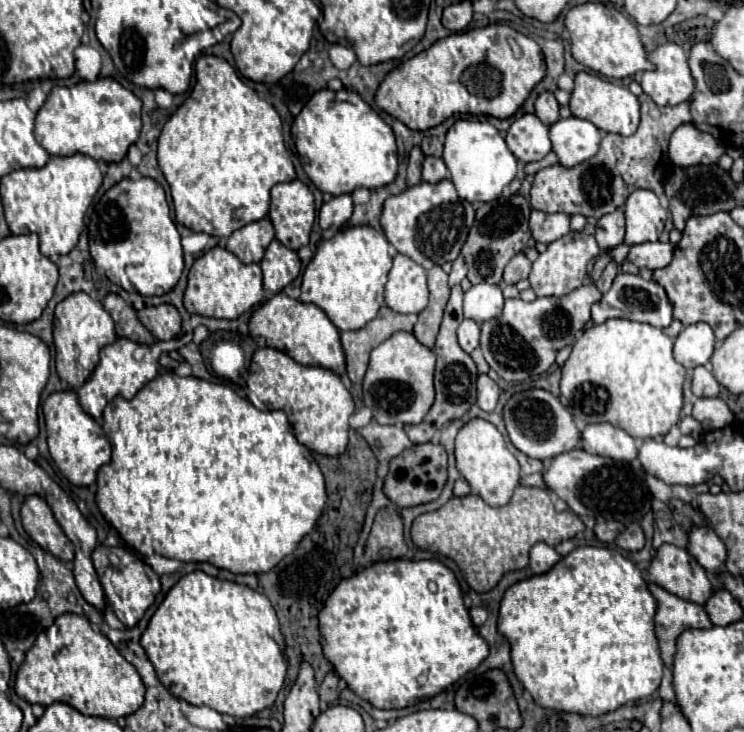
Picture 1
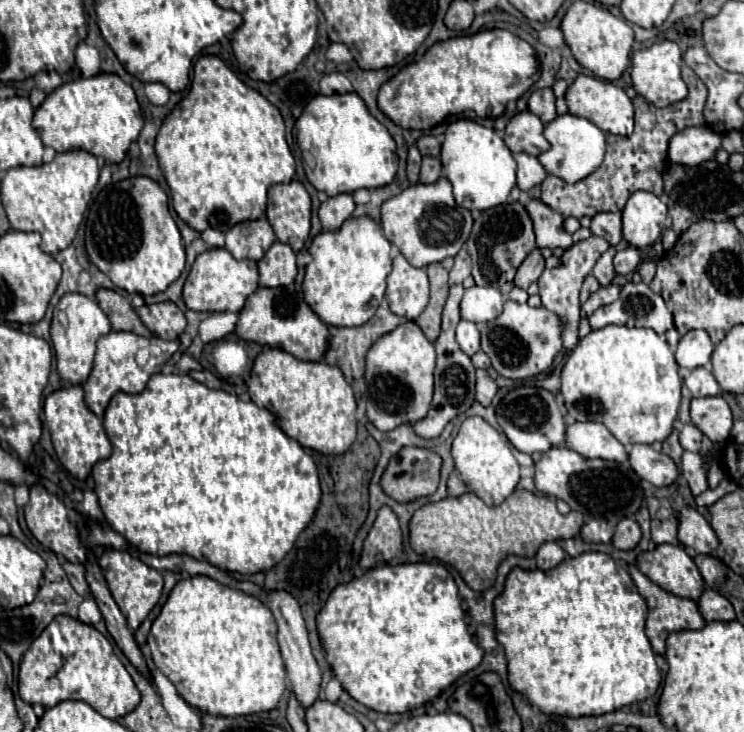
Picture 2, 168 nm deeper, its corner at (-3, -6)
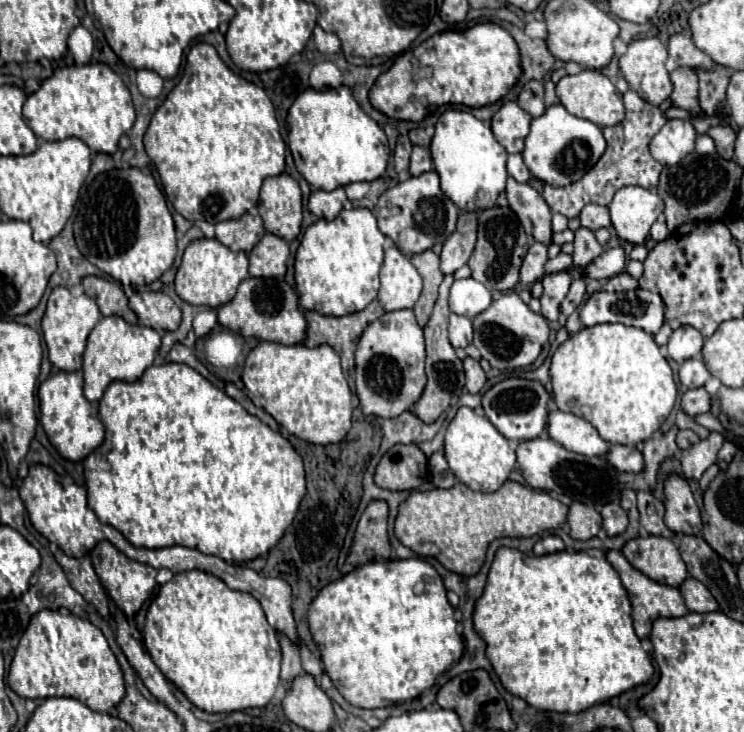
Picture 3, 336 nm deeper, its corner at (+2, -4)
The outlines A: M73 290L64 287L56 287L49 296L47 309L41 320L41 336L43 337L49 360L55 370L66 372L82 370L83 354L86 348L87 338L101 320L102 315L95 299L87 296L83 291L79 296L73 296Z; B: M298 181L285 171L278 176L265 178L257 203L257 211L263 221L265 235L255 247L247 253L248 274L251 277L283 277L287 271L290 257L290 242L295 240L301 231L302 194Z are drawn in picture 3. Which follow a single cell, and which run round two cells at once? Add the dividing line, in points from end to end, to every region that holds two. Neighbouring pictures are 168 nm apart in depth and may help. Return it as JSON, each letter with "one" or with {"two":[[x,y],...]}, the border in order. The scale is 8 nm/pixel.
{"A":"one","B":{"two":[[266,232],[274,233],[288,243]]}}

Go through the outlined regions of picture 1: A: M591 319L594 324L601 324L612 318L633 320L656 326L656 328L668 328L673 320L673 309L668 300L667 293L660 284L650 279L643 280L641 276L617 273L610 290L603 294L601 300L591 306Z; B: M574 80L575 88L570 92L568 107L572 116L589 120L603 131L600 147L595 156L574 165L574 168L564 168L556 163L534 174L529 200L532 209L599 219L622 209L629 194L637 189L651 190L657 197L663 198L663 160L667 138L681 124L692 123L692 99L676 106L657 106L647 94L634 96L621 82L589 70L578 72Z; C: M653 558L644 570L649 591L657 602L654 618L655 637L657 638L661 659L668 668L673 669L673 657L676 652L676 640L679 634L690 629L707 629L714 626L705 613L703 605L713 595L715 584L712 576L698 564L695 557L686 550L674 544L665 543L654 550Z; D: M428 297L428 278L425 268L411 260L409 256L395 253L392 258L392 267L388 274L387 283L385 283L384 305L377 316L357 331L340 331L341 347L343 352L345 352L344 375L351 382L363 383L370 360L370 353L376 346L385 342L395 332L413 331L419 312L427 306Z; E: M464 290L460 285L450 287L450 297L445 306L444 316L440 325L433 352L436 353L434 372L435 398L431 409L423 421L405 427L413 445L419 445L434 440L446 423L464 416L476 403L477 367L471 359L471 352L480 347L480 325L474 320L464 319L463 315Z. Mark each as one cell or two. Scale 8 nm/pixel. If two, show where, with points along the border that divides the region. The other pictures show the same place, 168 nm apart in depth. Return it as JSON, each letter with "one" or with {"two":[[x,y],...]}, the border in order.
{"A":"one","B":{"two":[[638,96],[639,122],[634,132],[626,136],[613,132],[603,133]]},"C":{"two":[[648,583],[651,581],[657,583],[682,599],[702,605]]},"D":{"two":[[384,305],[401,313],[415,313],[417,315]]},"E":{"two":[[463,318],[456,327],[455,334],[458,343],[469,354]]}}

